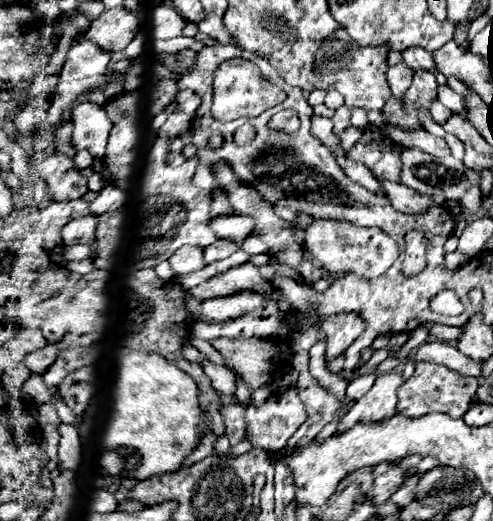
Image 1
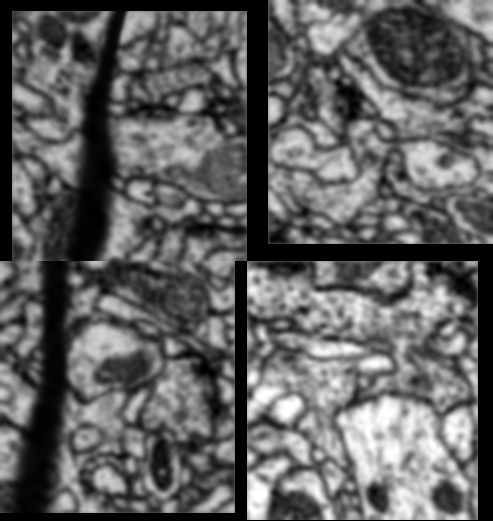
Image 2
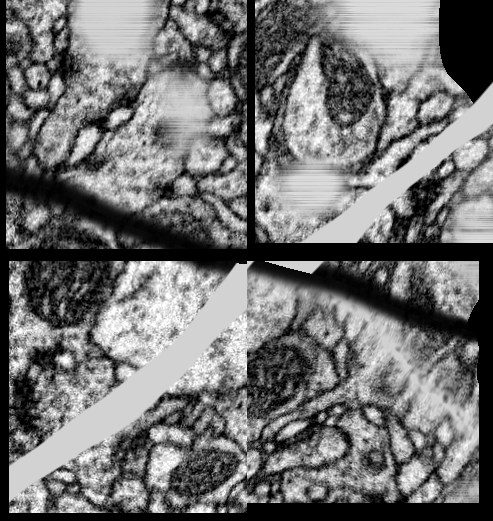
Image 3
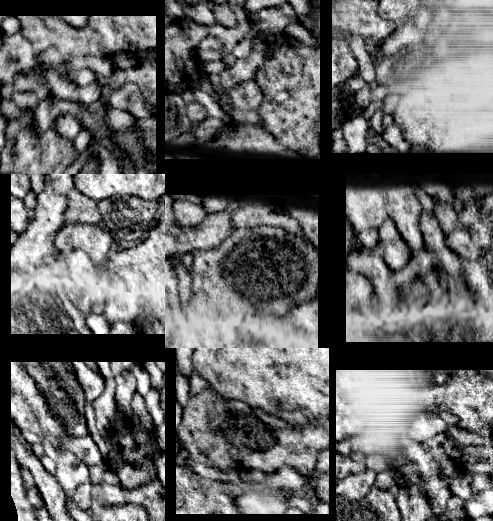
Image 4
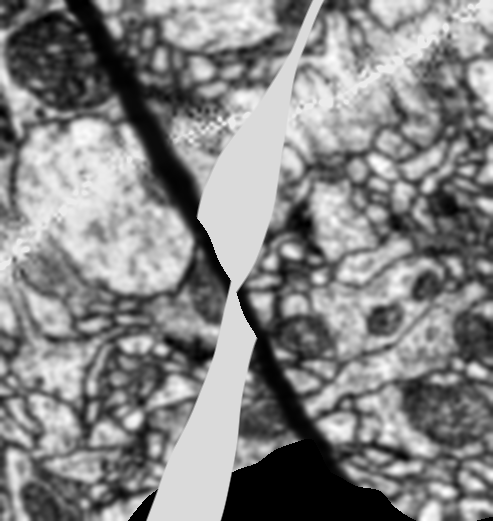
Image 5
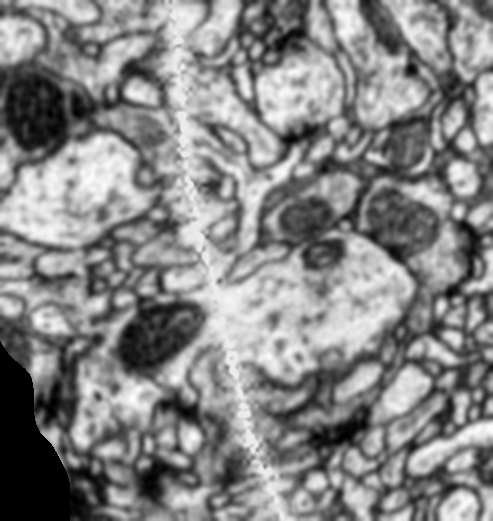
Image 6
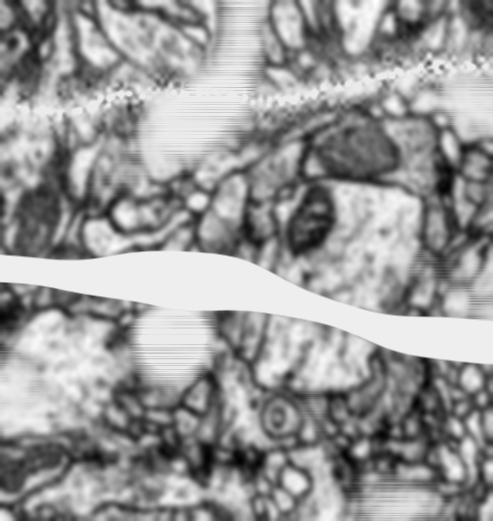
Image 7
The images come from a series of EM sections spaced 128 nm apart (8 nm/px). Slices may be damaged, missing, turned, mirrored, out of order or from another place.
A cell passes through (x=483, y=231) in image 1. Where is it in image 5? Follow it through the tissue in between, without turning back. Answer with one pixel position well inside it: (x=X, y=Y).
(x=336, y=428)

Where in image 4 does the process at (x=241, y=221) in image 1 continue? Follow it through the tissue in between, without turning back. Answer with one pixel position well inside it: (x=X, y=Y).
(x=207, y=130)

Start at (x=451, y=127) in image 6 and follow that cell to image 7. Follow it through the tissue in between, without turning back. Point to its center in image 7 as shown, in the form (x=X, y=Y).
(x=273, y=49)

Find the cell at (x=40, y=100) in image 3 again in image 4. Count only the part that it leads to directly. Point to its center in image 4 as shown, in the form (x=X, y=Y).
(x=375, y=123)

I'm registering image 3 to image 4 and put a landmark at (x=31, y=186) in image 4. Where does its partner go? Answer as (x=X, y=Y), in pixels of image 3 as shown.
(x=422, y=123)

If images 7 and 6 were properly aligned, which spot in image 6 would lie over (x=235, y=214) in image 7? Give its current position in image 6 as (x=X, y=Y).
(x=293, y=204)

